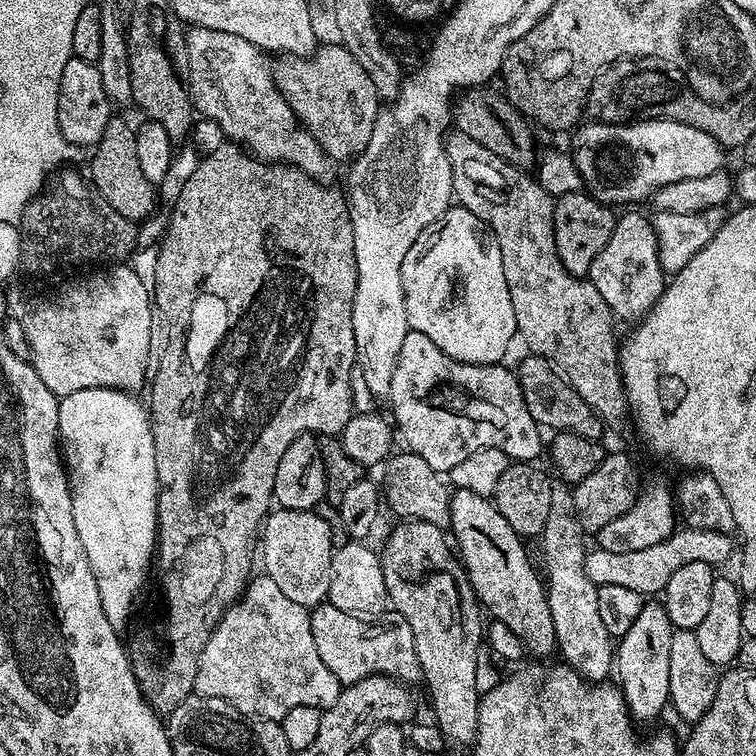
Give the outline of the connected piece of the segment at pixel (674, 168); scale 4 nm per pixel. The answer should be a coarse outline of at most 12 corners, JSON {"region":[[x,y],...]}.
{"region":[[659,118],[581,123],[588,195],[636,206],[725,167],[708,129]]}

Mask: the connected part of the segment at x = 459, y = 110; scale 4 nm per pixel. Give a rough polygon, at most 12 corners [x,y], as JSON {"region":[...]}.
{"region":[[492,86],[462,90],[453,125],[515,168],[537,163],[533,125]]}

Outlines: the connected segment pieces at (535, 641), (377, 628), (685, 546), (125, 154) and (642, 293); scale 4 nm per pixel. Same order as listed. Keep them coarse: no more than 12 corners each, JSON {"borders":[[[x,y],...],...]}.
{"borders":[[[449,495],[483,611],[529,657],[557,651],[545,581],[489,497]],[[311,609],[322,662],[341,685],[421,679],[414,630],[394,610],[373,622]],[[687,526],[646,550],[587,553],[597,586],[645,598],[689,562],[733,559],[726,532]],[[109,119],[91,149],[90,183],[141,222],[157,185],[138,166],[135,127]],[[617,215],[587,275],[613,317],[639,321],[664,293],[652,221]]]}

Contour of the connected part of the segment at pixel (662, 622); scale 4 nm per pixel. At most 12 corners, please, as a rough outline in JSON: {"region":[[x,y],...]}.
{"region":[[648,600],[617,643],[616,678],[637,723],[669,703],[674,632]]}

